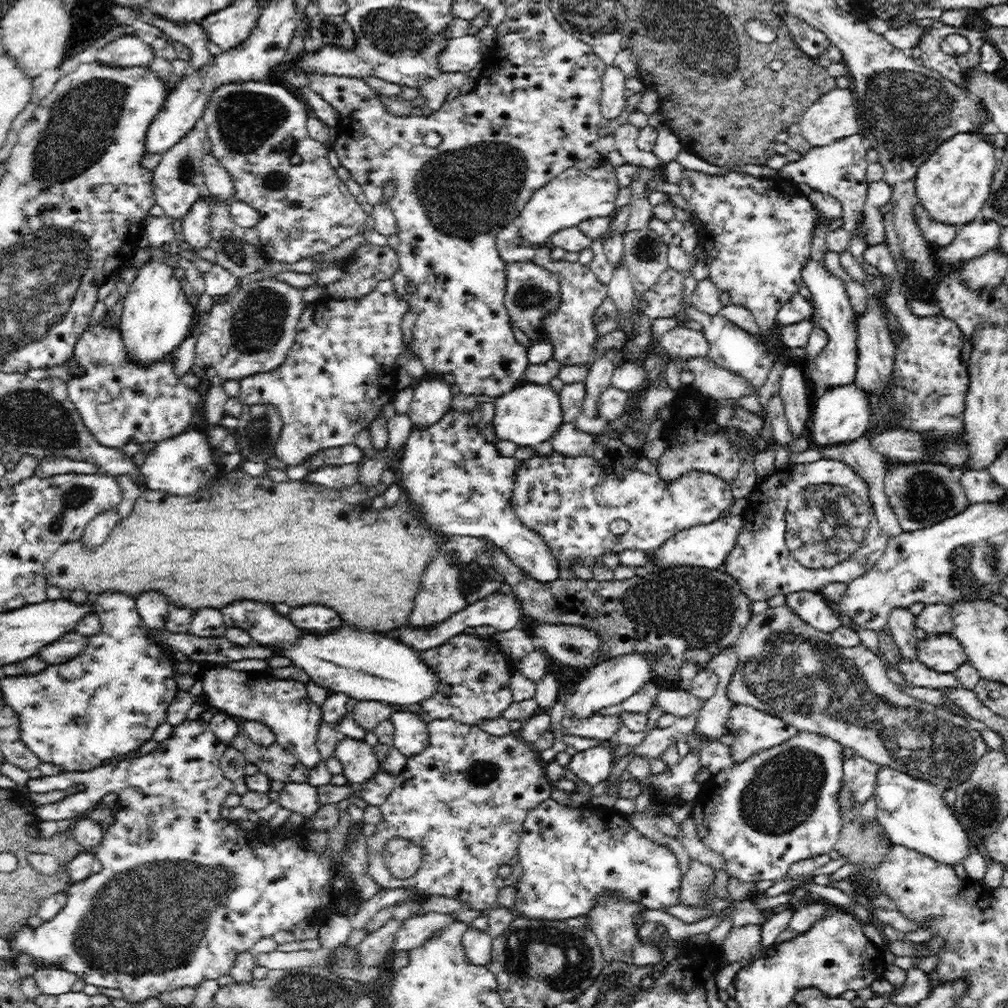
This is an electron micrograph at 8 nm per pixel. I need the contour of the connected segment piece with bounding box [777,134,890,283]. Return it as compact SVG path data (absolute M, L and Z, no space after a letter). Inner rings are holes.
M861 134L844 138L843 141L837 141L832 145L816 148L813 147L807 154L801 156L798 161L788 162L777 173L778 176L798 184L804 182L820 193L830 194L840 201L842 205L842 218L844 219L844 228L850 233L850 248L852 256L864 269L865 273L871 275L880 283L883 280L889 280L890 277L882 277L882 273L876 266L869 264L864 260L865 241L857 236L857 212L864 206L866 194L868 194L868 180L866 179L866 167L869 162L866 160L868 150L866 139Z

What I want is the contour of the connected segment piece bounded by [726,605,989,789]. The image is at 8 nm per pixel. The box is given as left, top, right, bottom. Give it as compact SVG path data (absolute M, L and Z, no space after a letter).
M788 605L768 607L761 614L756 614L751 619L751 622L746 626L746 629L739 636L734 649L738 657L738 670L732 674L730 684L728 684L728 697L734 705L748 705L761 711L767 711L768 714L777 715L784 719L789 725L798 729L798 732L813 731L821 735L827 735L830 738L842 743L848 748L853 748L857 754L868 760L874 762L880 767L892 767L896 771L904 771L904 774L912 775L914 778L921 778L926 782L938 785L943 789L952 788L964 784L968 778L971 777L975 767L983 760L984 754L987 754L989 748L980 734L980 731L970 727L970 723L964 717L950 713L939 706L931 705L920 700L916 700L908 696L900 686L892 683L888 675L886 675L886 668L884 662L876 653L872 653L865 646L852 646L852 650L844 650L844 646L832 642L832 637L828 633L821 633L820 630L815 630L810 624L800 619L795 611Z

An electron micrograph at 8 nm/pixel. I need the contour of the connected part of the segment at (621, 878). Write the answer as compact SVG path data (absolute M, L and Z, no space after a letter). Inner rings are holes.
M550 798L530 810L523 822L518 859L522 877L516 886L517 916L533 921L564 921L566 918L584 916L593 906L597 895L604 890L618 891L620 895L626 895L628 899L654 910L676 906L682 901L680 884L683 876L674 851L632 827L627 815L592 803L573 808Z

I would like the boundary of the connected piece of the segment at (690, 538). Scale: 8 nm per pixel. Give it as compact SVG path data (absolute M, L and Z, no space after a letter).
M726 514L715 522L678 532L657 552L644 554L648 554L653 560L656 559L654 565L658 565L660 568L684 565L704 567L705 569L719 569L726 565L728 558L731 557L732 552L737 546L739 534L743 532L743 528L746 526L743 520L742 515L730 516Z

